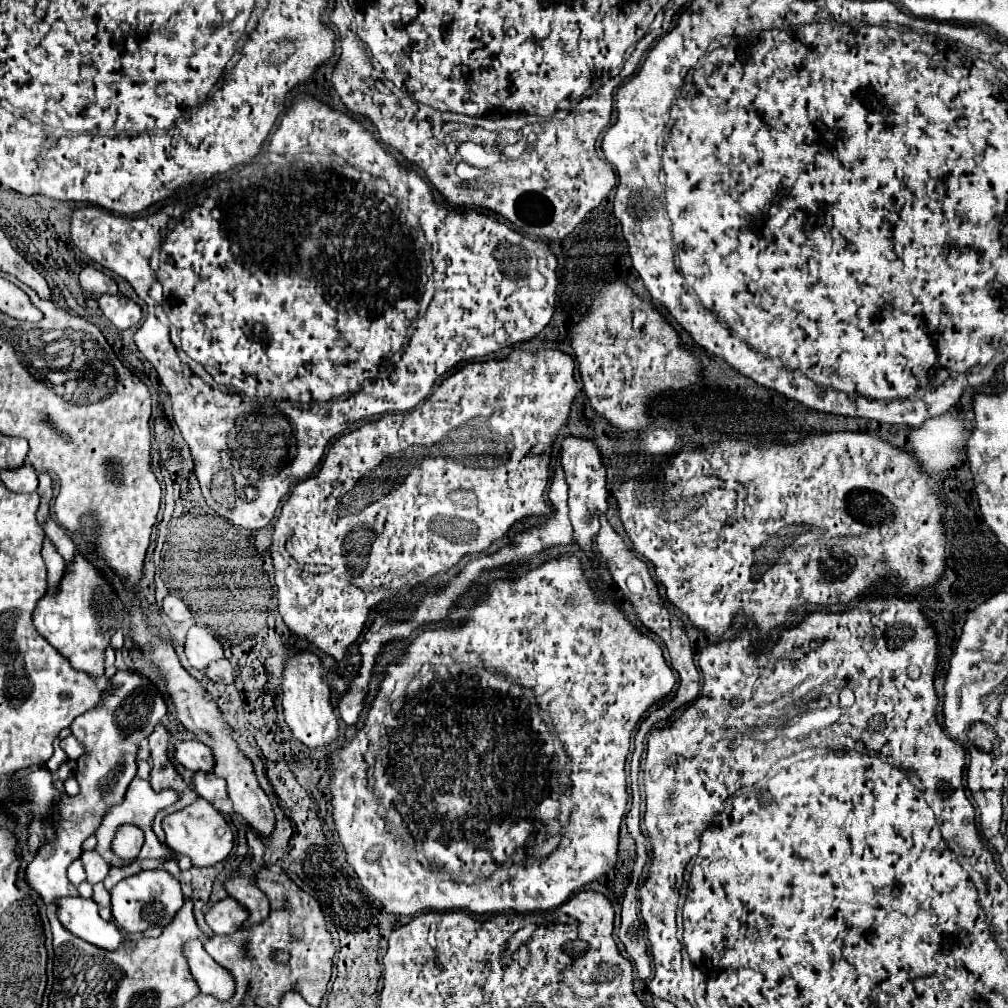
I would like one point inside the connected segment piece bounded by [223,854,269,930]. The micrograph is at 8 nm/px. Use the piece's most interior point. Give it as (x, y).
(240, 884)

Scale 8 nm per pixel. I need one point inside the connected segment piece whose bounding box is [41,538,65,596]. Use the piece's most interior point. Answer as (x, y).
(55, 565)

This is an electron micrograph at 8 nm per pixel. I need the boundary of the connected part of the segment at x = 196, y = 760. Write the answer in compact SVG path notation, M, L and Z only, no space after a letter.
M183 740L175 746L175 760L189 768L189 770L211 770L213 768L213 756L211 756L211 748L207 748L205 744L197 742L197 740Z

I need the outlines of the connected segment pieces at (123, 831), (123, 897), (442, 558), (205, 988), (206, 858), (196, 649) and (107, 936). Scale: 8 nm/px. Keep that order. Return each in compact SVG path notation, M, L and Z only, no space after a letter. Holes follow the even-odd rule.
M123 824L117 828L115 836L113 836L113 842L111 842L111 850L117 858L121 860L127 860L127 862L133 862L143 846L143 830L133 826L133 824Z
M145 870L137 876L129 876L111 888L111 908L117 926L125 932L145 932L153 926L167 926L175 912L183 906L183 892L179 880L165 870Z
M513 346L509 356L503 360L491 358L485 362L467 362L463 368L453 372L451 376L443 378L441 384L435 388L435 392L417 406L417 410L411 412L401 412L401 414L385 414L381 420L365 422L361 428L347 432L339 436L331 446L327 456L323 458L321 470L297 482L293 488L291 496L281 508L281 514L275 522L273 530L273 544L271 544L271 558L275 566L275 584L277 584L277 600L279 600L279 614L283 616L285 624L293 634L299 638L305 636L307 642L315 644L321 648L325 654L331 654L335 660L343 660L345 650L349 644L353 644L365 624L367 610L375 608L377 604L389 600L389 602L405 602L407 592L413 584L425 582L429 576L445 572L453 564L461 560L465 554L475 554L475 552L485 552L491 542L501 538L513 522L519 522L527 516L549 516L551 508L547 500L543 498L543 492L547 488L549 480L549 462L551 462L551 442L565 426L569 406L577 394L577 382L573 378L573 358L561 350L541 350L541 352L529 352L521 346ZM445 456L463 456L463 458L473 458L475 464L463 464L463 462L453 462Z
M191 940L185 944L185 956L189 962L189 968L193 972L193 978L201 990L201 994L209 994L217 998L219 1002L227 1002L235 994L235 980L229 978L231 974L225 972L211 956L205 952L203 944L199 940Z
M197 798L193 804L169 814L163 818L165 844L175 854L185 854L191 858L193 866L213 866L227 858L233 848L233 832L227 820L203 798Z
M191 626L185 638L185 654L193 668L203 670L209 662L223 658L223 646L205 628Z
M81 896L75 898L59 898L57 918L59 922L75 936L99 946L99 948L117 948L123 942L121 932L113 922L105 922L99 916L99 906L93 900L85 900Z

